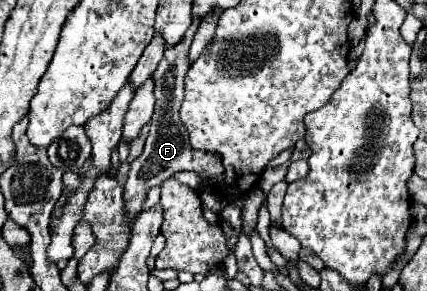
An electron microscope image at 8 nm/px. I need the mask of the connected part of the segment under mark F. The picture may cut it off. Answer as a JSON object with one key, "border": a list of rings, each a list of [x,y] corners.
{"border":[[[193,20],[193,26],[187,30],[185,38],[181,44],[173,46],[173,50],[165,50],[163,60],[159,62],[153,80],[155,80],[155,114],[151,118],[151,130],[145,142],[145,150],[143,154],[131,164],[129,170],[129,178],[125,184],[125,222],[131,226],[135,222],[135,218],[141,214],[145,198],[147,198],[147,190],[153,186],[159,186],[161,182],[165,182],[167,178],[171,178],[175,172],[181,170],[193,170],[201,176],[203,184],[209,186],[209,178],[221,178],[221,160],[215,154],[205,154],[199,150],[193,150],[189,146],[187,134],[185,134],[185,126],[179,118],[179,108],[183,102],[183,78],[189,70],[189,46],[191,40],[195,36],[197,30],[197,20]]]}

